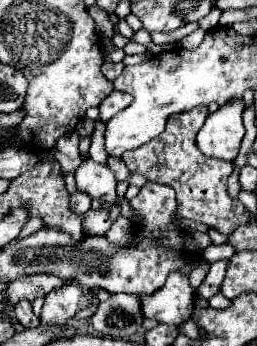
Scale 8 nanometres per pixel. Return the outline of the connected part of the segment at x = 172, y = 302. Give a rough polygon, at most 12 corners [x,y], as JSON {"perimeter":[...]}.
{"perimeter":[[183,273],[139,299],[143,317],[175,327],[195,309]]}

